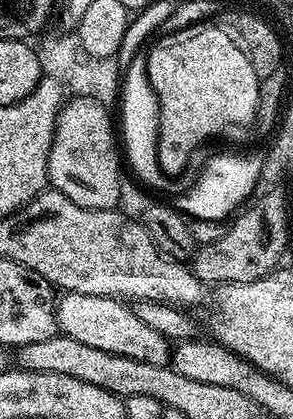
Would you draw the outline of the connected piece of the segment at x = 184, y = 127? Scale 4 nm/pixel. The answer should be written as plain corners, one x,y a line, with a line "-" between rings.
206,24
194,31
171,37
171,42
146,55
148,76
159,101
159,166
169,176
180,173
189,164
194,149
209,138
244,141
258,117
260,80
252,72
248,56
217,25

